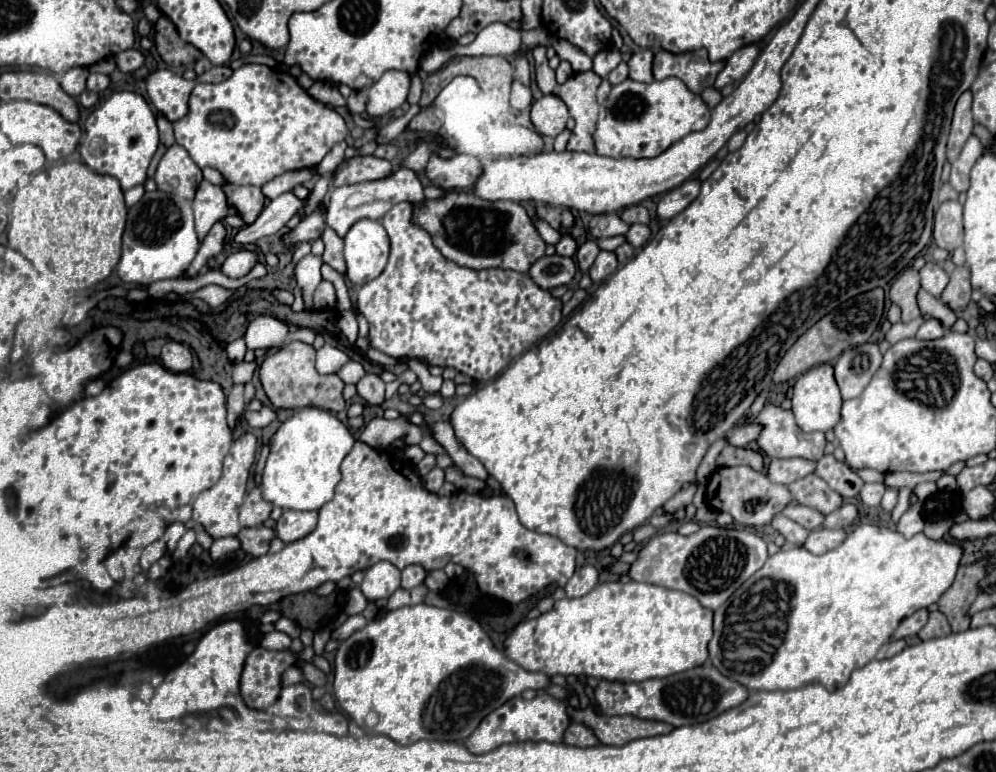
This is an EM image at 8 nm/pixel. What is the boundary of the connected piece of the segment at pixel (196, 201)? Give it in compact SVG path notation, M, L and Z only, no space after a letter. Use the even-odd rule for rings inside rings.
M203 180L197 186L195 198L193 198L193 212L195 212L195 228L197 236L203 242L203 238L209 234L215 222L225 218L227 214L235 214L231 206L225 202L225 194L219 186Z

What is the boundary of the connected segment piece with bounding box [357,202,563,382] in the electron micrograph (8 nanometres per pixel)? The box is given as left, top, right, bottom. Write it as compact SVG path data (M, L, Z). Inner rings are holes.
M409 202L395 204L391 212L385 214L383 228L391 240L389 262L381 276L361 286L357 294L357 308L371 328L369 342L379 352L395 358L419 358L427 366L455 368L473 380L487 382L561 322L561 300L553 298L549 290L535 286L529 274L499 268L477 272L471 268L459 268L455 262L443 258L433 246L431 236L411 224Z

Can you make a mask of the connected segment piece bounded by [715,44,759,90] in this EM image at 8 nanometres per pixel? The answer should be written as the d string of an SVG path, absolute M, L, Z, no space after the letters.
M747 44L743 48L739 48L729 60L727 66L719 72L715 88L721 90L725 84L729 82L739 82L747 76L747 72L751 70L751 66L755 64L755 58L759 56L759 46L757 44Z

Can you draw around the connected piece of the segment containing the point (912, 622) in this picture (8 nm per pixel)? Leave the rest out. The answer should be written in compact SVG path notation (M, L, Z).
M917 610L915 614L911 614L909 618L905 618L899 628L895 630L893 634L893 640L901 640L901 638L907 638L907 636L915 636L927 622L927 616L929 612L927 610Z

